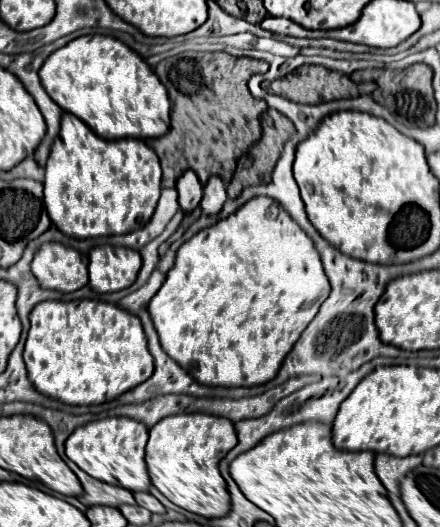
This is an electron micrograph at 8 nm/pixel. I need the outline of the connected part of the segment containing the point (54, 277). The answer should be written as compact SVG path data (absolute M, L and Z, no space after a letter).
M48 242L36 252L32 274L44 288L74 292L88 284L88 256L66 244Z

